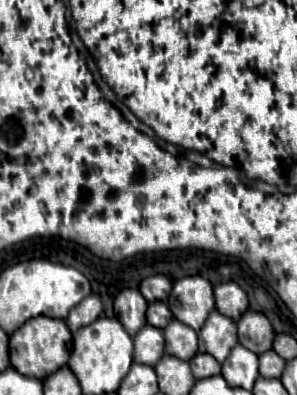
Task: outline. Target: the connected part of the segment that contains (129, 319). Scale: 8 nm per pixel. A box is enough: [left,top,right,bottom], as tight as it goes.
[114,288,148,336]

